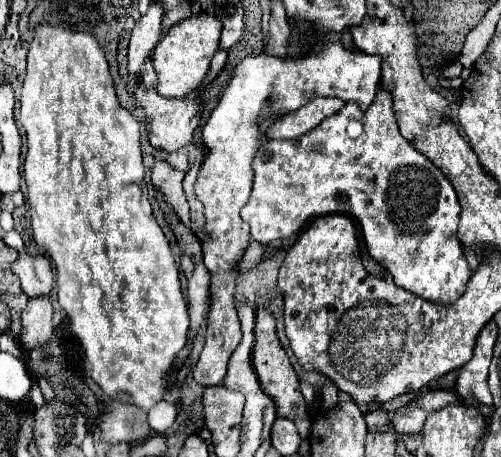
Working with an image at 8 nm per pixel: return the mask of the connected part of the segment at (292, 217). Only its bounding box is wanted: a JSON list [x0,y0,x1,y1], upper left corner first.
[242,86,472,306]

